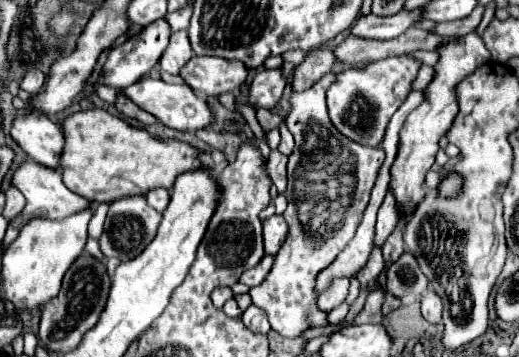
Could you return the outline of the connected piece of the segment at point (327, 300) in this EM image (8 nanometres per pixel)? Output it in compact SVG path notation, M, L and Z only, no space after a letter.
M346 277L334 279L330 283L330 287L320 293L318 307L322 307L322 311L330 311L330 309L338 307L346 299L346 295L348 295L348 285L350 285L350 281Z

